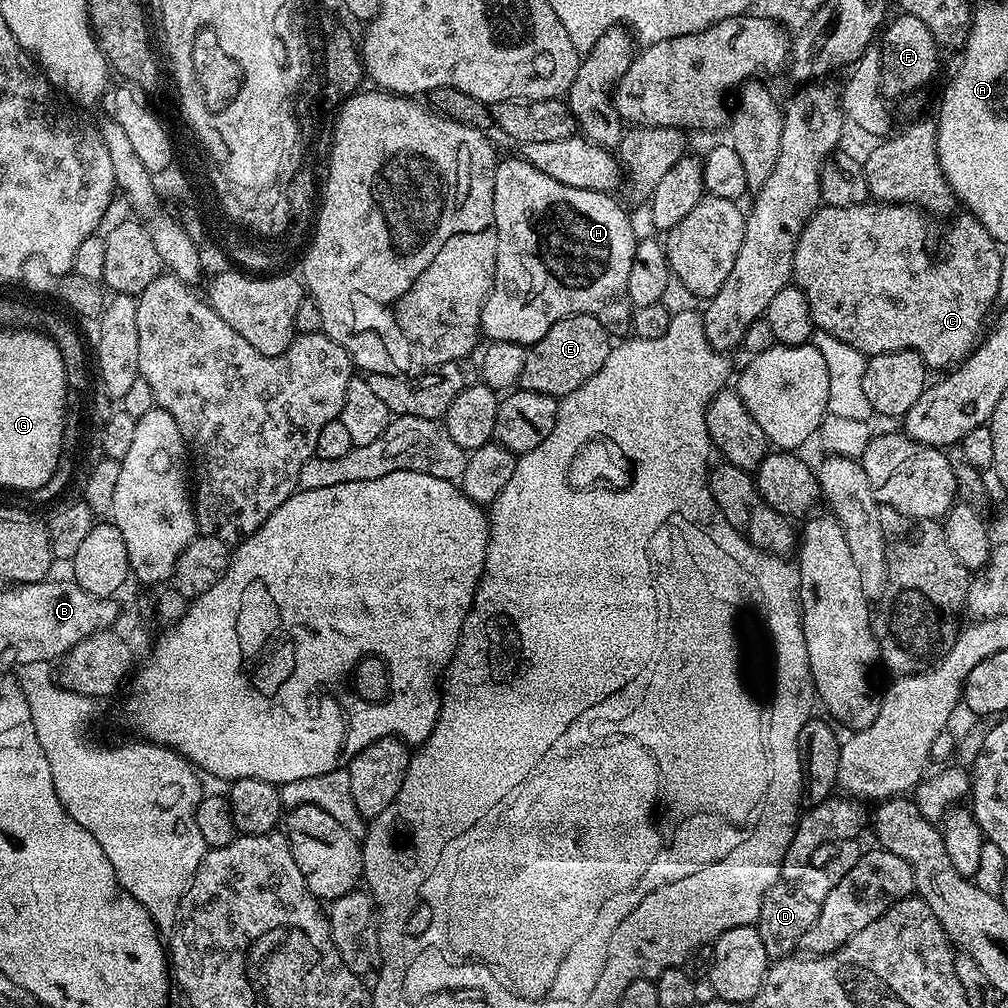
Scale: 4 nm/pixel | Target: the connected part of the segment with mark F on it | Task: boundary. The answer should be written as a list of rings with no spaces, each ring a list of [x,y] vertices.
[[[900,12],[883,25],[878,36],[880,50],[880,92],[889,101],[908,96],[928,83],[936,72],[936,35],[914,14]]]

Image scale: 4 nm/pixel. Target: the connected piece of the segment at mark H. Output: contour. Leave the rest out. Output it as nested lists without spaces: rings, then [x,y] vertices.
[[[522,158],[515,159],[501,159],[496,165],[496,173],[494,174],[494,222],[498,234],[498,254],[496,255],[492,289],[482,306],[482,314],[480,315],[481,333],[489,341],[514,342],[515,344],[531,346],[534,342],[538,342],[538,338],[542,338],[546,334],[546,330],[550,330],[550,326],[554,326],[554,322],[558,322],[567,316],[586,314],[598,318],[598,322],[602,322],[604,329],[613,337],[627,337],[632,326],[634,309],[628,297],[626,282],[630,279],[630,262],[634,258],[638,239],[638,233],[636,233],[635,226],[632,225],[631,218],[628,217],[627,210],[615,200],[617,198],[615,195],[606,192],[591,192],[574,186],[566,186],[562,182],[554,182],[554,178],[550,178],[550,174],[542,174],[542,170],[530,166]]]

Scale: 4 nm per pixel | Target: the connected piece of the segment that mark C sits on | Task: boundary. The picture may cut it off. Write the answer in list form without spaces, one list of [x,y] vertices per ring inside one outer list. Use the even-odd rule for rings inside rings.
[[[869,202],[858,206],[821,206],[817,208],[815,214],[806,222],[806,226],[798,238],[798,246],[794,250],[794,262],[792,263],[794,283],[802,290],[802,294],[806,294],[806,302],[810,302],[813,325],[819,331],[838,338],[838,342],[846,342],[846,346],[854,346],[854,350],[858,350],[866,358],[881,356],[887,352],[910,351],[917,352],[929,369],[948,367],[951,369],[953,367],[953,365],[951,366],[952,359],[962,355],[963,352],[971,353],[974,345],[981,339],[982,333],[985,331],[984,319],[987,318],[992,304],[997,303],[996,295],[1000,285],[1001,245],[988,233],[986,226],[982,226],[982,222],[978,222],[970,214],[963,215],[945,230],[944,237],[940,240],[941,246],[944,247],[944,253],[936,260],[935,254],[928,249],[936,244],[936,228],[931,224],[933,221],[921,209],[913,205],[881,203],[877,206],[875,203]]]

